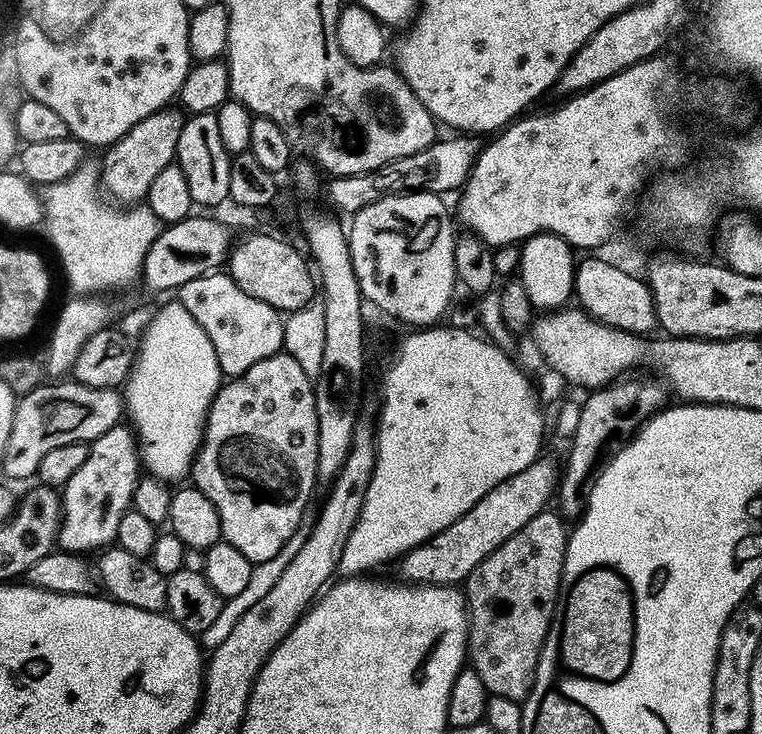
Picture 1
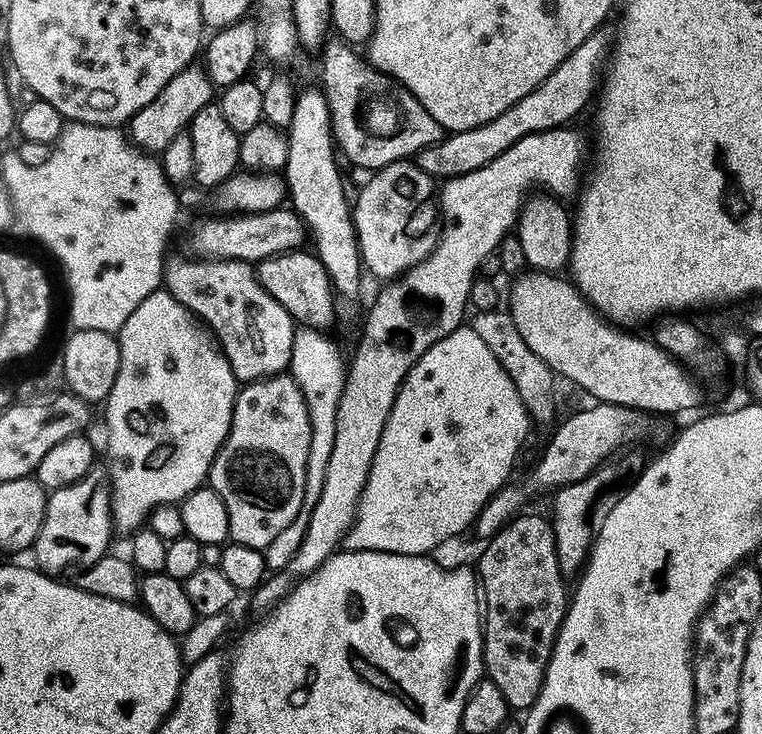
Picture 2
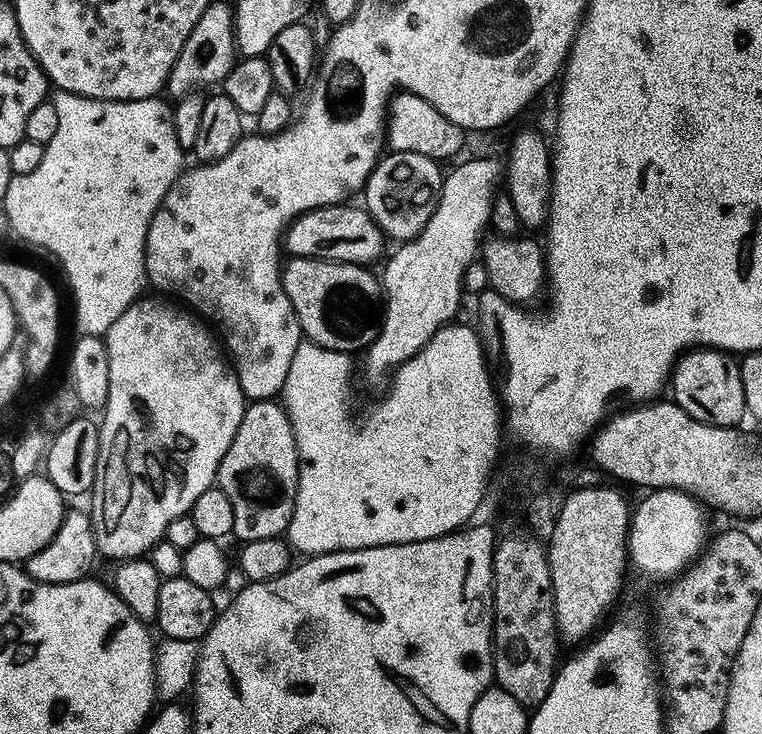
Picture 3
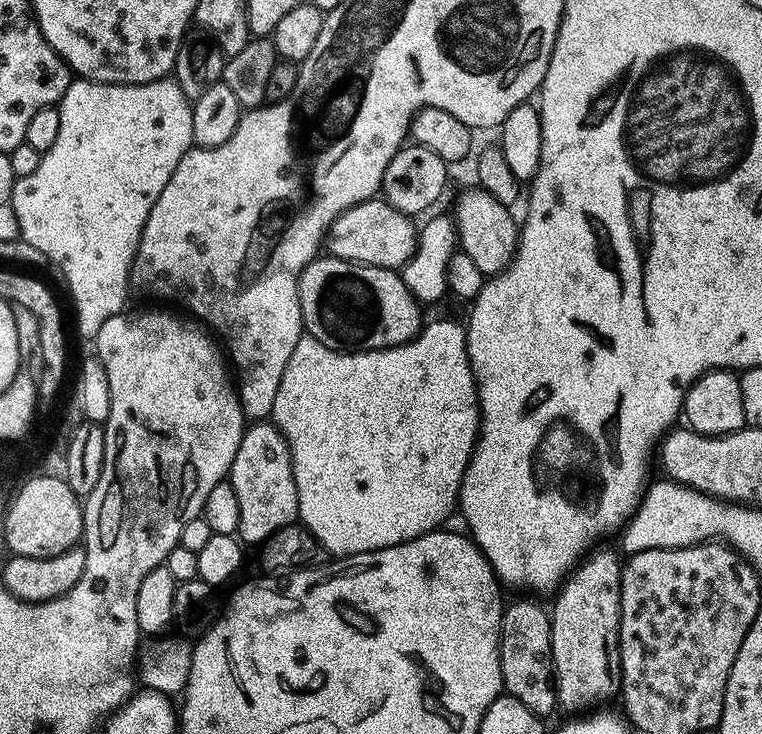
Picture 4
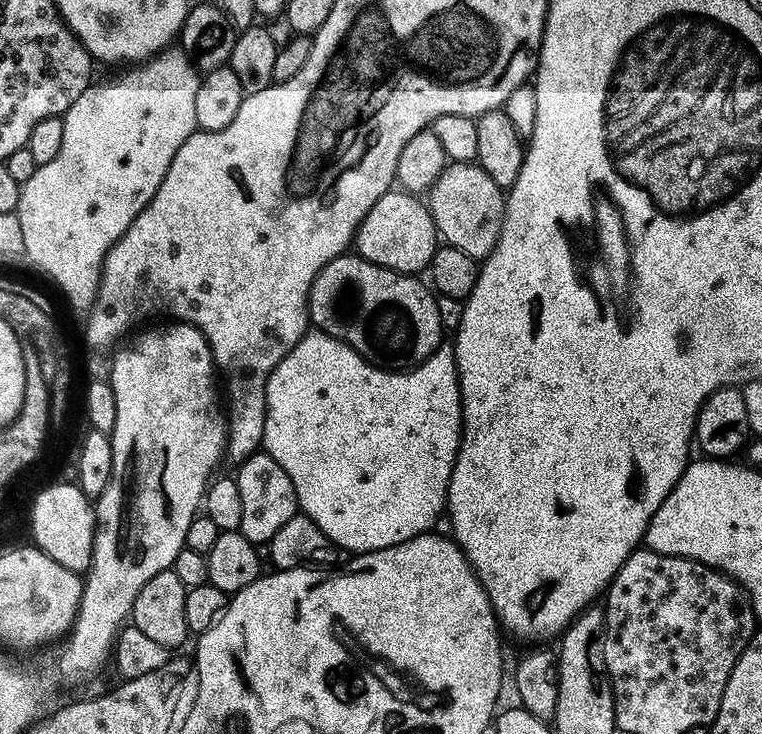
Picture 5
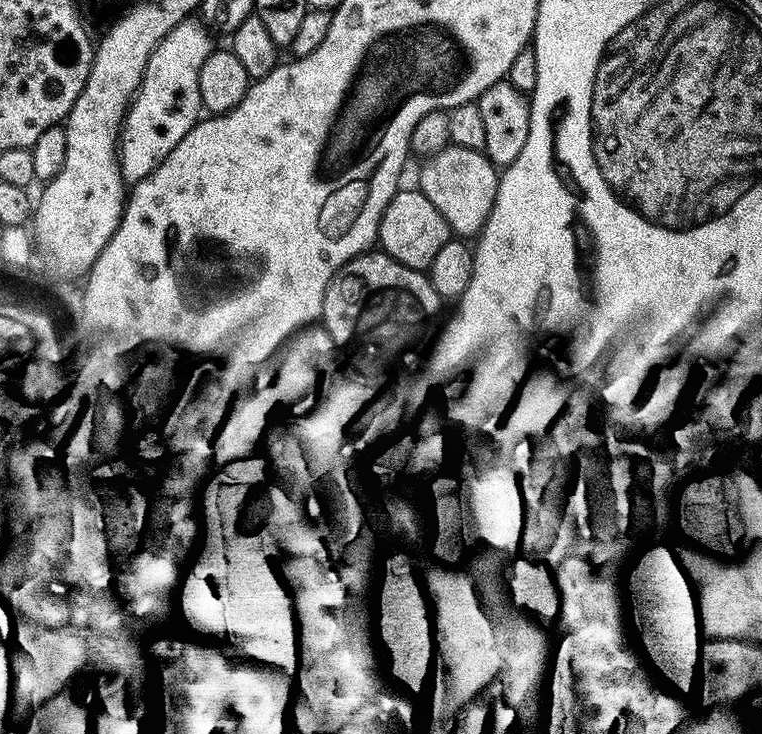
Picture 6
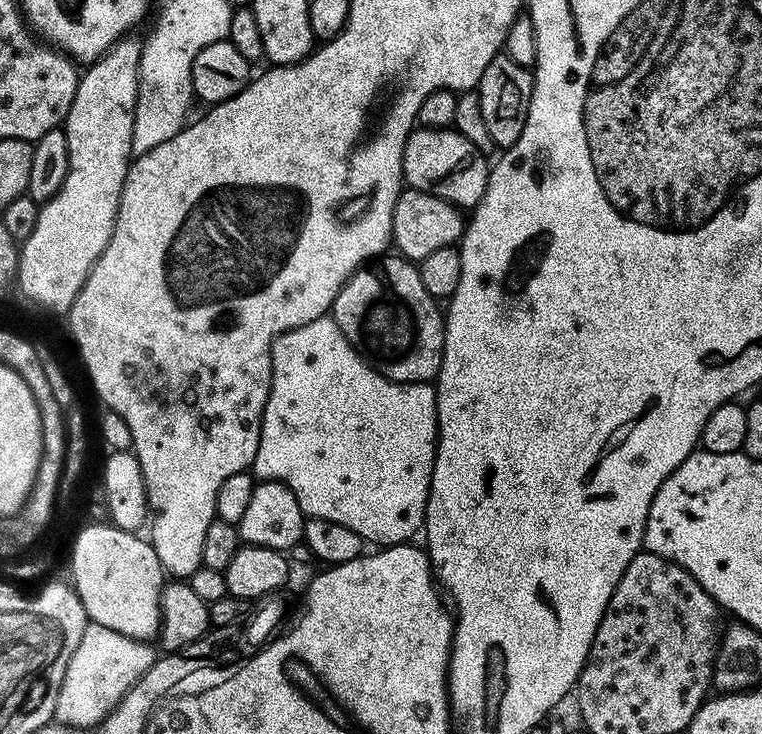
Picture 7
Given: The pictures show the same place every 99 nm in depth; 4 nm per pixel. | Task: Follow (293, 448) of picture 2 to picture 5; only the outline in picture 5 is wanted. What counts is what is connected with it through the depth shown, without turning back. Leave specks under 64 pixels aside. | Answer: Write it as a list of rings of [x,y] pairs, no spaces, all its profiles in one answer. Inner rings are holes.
[[[266,454],[250,456],[237,468],[240,469],[234,472],[234,479],[238,494],[242,494],[242,522],[238,530],[251,544],[267,545],[274,534],[278,534],[281,526],[286,526],[290,518],[298,515],[294,486],[286,470],[282,470],[282,466],[278,466],[278,462]]]

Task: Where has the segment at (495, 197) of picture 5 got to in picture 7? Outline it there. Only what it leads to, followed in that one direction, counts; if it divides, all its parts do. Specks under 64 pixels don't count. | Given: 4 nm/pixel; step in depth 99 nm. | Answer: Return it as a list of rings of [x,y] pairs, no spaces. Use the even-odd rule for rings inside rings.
[[[417,127],[408,135],[408,141],[402,154],[402,170],[404,171],[403,183],[408,188],[417,188],[419,192],[434,194],[461,210],[472,210],[484,197],[490,164],[486,156],[475,148],[474,143],[468,141],[460,132],[452,128]]]

